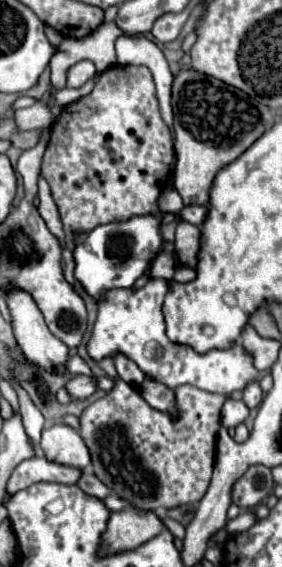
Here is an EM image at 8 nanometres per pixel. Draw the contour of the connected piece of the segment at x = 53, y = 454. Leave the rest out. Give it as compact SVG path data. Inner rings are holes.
M56 423L42 431L40 447L48 461L56 461L68 467L86 469L90 465L90 453L76 429Z

